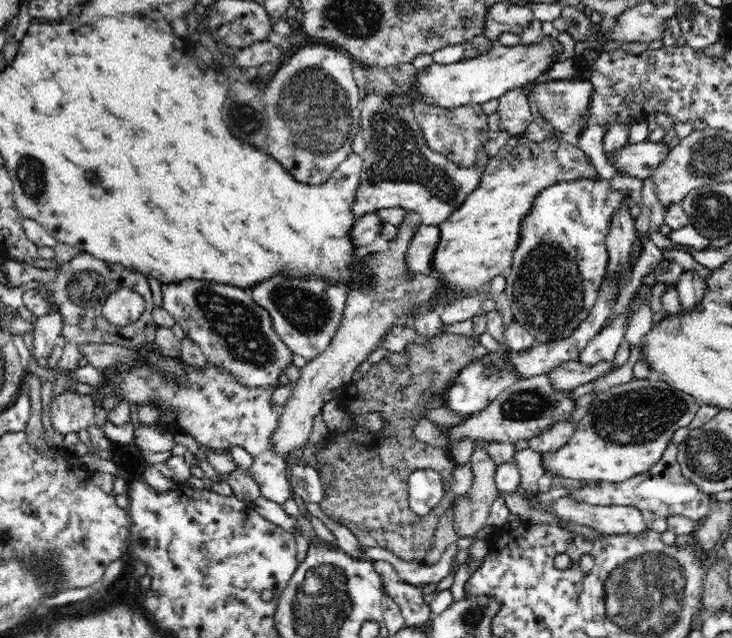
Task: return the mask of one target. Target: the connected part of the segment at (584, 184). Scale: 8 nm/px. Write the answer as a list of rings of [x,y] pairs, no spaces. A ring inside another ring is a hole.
[[[582,178],[572,182],[558,182],[544,188],[528,216],[520,226],[520,242],[514,250],[513,261],[506,274],[506,298],[511,305],[513,318],[543,344],[564,341],[573,336],[578,326],[589,317],[597,302],[602,281],[609,266],[609,251],[606,246],[611,218],[623,202],[623,191],[612,189],[608,180]]]

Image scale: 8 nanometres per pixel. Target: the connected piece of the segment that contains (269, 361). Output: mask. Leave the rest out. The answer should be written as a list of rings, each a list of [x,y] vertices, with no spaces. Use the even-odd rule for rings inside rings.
[[[190,278],[162,285],[162,293],[163,308],[200,347],[208,364],[231,373],[243,388],[280,386],[280,374],[292,364],[292,350],[278,337],[269,311],[258,305],[253,290]]]

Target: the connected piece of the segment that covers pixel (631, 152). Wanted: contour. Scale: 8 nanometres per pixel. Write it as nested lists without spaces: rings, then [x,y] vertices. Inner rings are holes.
[[[643,141],[629,144],[616,157],[607,154],[613,166],[620,172],[628,171],[634,178],[646,179],[653,175],[654,170],[666,160],[672,151],[669,143],[664,141]]]

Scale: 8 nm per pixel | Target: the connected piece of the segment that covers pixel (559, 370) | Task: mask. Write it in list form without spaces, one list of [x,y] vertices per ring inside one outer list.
[[[568,360],[562,362],[562,366],[554,366],[554,370],[550,370],[546,375],[550,377],[554,388],[571,391],[582,384],[590,384],[598,378],[604,378],[614,370],[612,364],[614,361],[602,361],[592,366],[584,365],[582,361]]]

